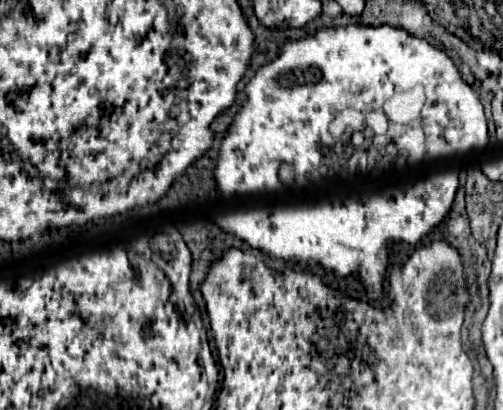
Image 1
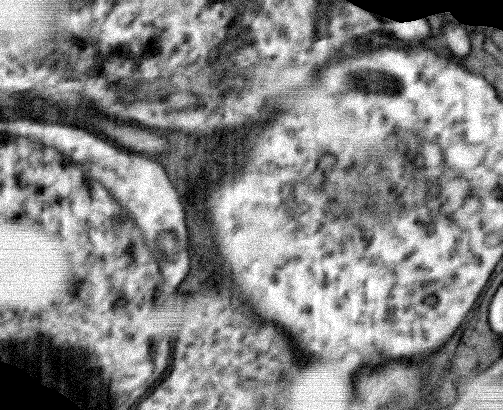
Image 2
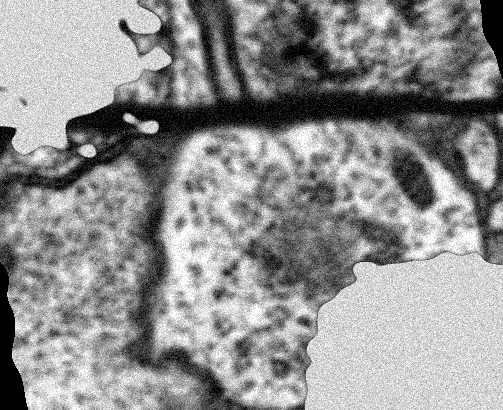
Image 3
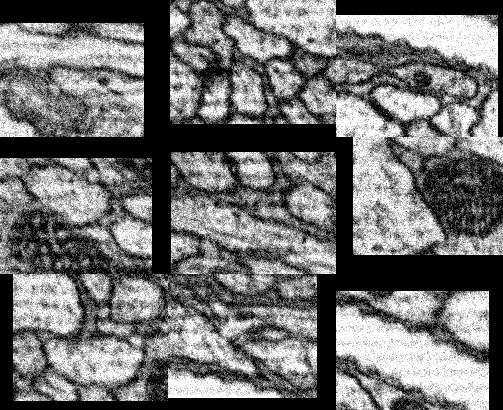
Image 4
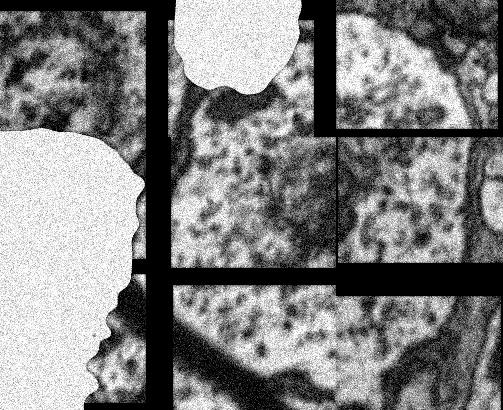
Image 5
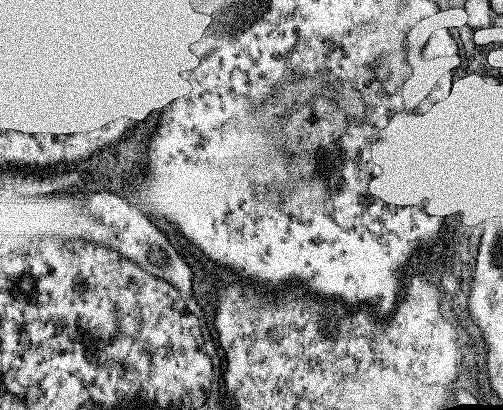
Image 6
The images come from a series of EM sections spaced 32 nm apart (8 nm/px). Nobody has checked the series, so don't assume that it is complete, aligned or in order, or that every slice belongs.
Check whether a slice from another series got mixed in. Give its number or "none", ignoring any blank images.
4

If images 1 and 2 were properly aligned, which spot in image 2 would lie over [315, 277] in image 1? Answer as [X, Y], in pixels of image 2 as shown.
[291, 340]

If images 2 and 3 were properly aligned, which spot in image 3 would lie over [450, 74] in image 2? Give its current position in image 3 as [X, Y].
[468, 233]

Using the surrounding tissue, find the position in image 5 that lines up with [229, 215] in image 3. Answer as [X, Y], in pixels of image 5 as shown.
[264, 295]

